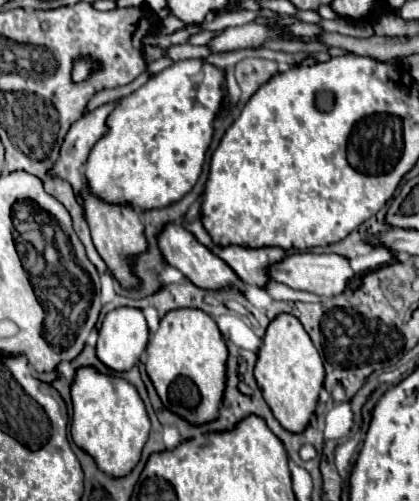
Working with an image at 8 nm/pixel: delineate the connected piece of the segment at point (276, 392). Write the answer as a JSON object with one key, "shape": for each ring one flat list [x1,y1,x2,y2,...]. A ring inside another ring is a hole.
{"shape":[[281,314,269,324,267,334,263,338,263,346,257,356,259,358,255,364,255,378,273,416,285,430,295,434,303,432,311,424,325,380,323,360,313,346,309,334,303,330,303,326,299,326,297,318]]}

